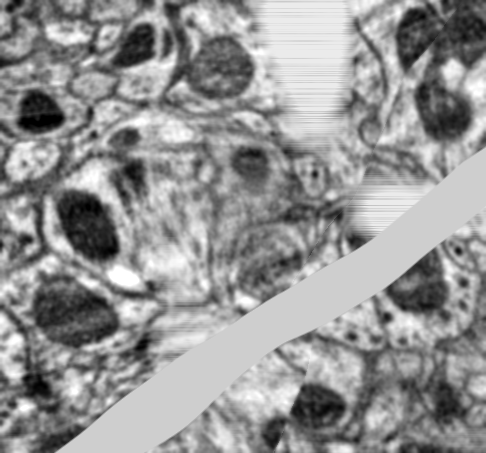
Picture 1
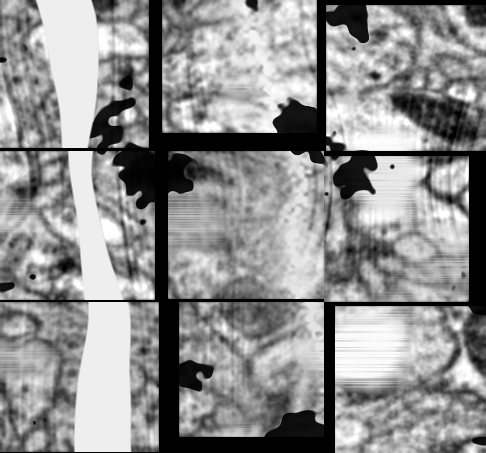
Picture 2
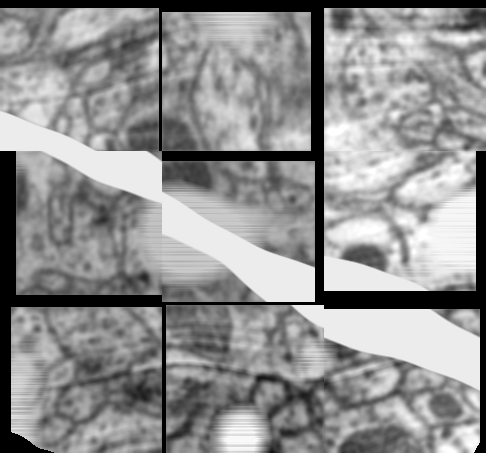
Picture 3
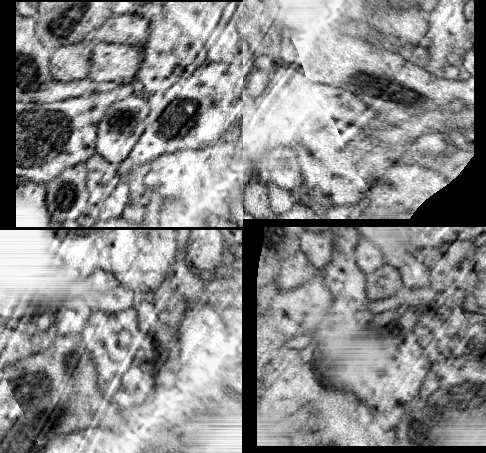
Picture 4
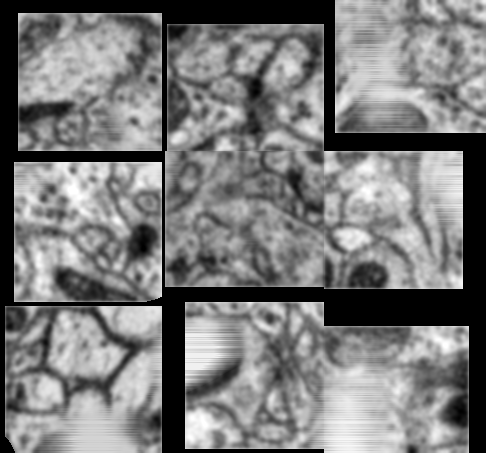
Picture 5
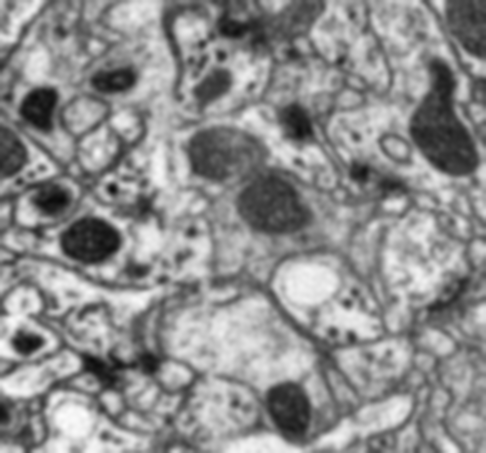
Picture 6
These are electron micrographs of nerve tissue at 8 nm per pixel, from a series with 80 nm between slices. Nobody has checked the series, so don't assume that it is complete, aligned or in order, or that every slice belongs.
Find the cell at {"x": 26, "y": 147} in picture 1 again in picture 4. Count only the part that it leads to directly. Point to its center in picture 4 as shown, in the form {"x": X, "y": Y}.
{"x": 120, "y": 129}

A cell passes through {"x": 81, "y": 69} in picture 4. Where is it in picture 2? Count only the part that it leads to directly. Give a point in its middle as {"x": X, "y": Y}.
{"x": 432, "y": 345}

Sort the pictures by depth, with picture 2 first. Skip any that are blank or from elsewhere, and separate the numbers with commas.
2, 5, 3, 4, 6, 1

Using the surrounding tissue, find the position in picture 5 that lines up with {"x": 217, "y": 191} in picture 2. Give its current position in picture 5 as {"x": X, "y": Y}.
{"x": 454, "y": 402}

